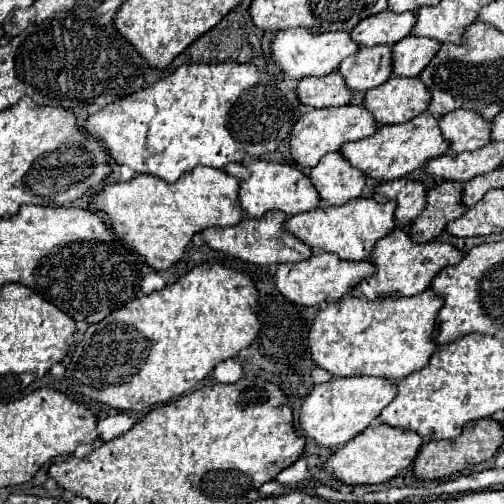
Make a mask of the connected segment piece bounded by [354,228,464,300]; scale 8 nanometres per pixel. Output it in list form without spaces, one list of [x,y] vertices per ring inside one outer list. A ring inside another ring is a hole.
[[[396,228],[394,232],[390,232],[388,236],[382,238],[382,242],[376,244],[374,252],[372,252],[372,262],[376,266],[376,274],[362,280],[356,290],[354,296],[366,296],[368,300],[376,300],[376,298],[386,298],[392,294],[398,296],[416,296],[424,290],[428,290],[430,282],[434,280],[434,276],[450,266],[450,264],[458,264],[462,260],[462,252],[458,248],[454,248],[448,242],[428,242],[428,244],[418,244],[412,242],[410,236],[402,230]]]

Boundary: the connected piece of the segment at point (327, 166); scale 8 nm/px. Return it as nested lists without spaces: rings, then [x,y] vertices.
[[[340,152],[326,154],[318,166],[312,168],[310,180],[322,200],[330,206],[340,206],[358,198],[366,184],[366,176],[350,166]]]

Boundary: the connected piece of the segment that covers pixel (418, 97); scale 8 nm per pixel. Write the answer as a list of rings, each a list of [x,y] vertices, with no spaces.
[[[392,76],[366,92],[366,108],[380,124],[402,124],[426,112],[430,92],[420,78]]]

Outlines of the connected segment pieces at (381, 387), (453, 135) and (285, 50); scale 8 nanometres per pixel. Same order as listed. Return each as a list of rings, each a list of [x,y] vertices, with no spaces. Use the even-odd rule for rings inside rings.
[[[358,376],[358,378],[332,378],[330,382],[316,384],[314,390],[304,398],[300,412],[300,426],[308,438],[326,448],[338,448],[364,432],[378,414],[396,396],[396,382],[388,378]]]
[[[454,110],[438,120],[442,134],[450,140],[454,152],[472,152],[486,146],[490,138],[492,122],[482,118],[476,110]]]
[[[290,28],[282,30],[276,34],[272,42],[272,56],[274,62],[292,78],[300,80],[306,76],[326,76],[334,70],[338,70],[340,62],[348,58],[350,54],[358,52],[358,44],[350,38],[350,32],[324,32],[324,34],[314,34],[312,30],[306,28]]]

